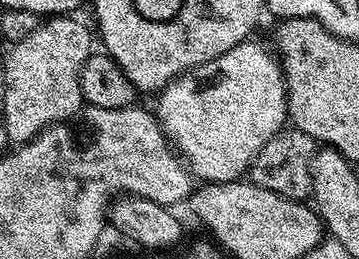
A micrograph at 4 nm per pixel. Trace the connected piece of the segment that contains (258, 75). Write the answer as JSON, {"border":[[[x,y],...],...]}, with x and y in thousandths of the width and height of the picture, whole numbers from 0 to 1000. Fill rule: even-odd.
{"border":[[[713,158],[638,189],[616,220],[496,290],[440,355],[437,456],[454,510],[515,618],[535,680],[565,707],[649,707],[691,672],[738,544],[791,502],[799,332],[786,255]]]}

